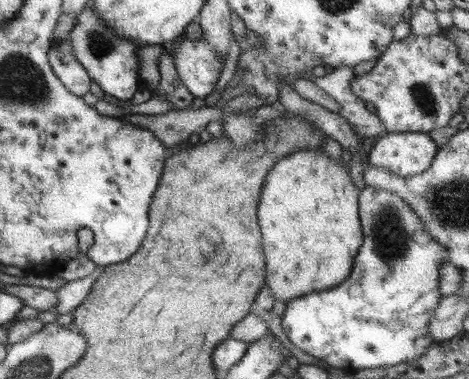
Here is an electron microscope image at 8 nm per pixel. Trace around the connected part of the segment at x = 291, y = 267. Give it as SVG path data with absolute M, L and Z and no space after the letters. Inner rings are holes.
M319 149L299 151L279 161L271 169L271 175L267 175L261 189L257 217L265 255L264 285L269 287L273 299L288 304L307 293L327 291L335 285L341 285L349 277L354 257L365 237L359 219L359 194L359 189L351 180L350 169L345 168L342 161L327 157Z

